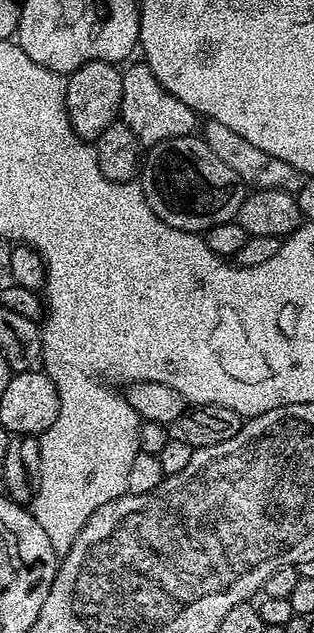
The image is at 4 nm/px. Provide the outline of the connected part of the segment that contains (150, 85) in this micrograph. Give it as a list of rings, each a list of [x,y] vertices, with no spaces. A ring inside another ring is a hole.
[[[144,63],[124,70],[120,120],[124,121],[127,127],[131,127],[131,131],[135,131],[135,135],[145,147],[172,137],[188,137],[196,134],[199,129],[197,112],[187,107],[187,103],[175,99],[175,95],[161,86],[159,79],[155,79],[151,67]]]

